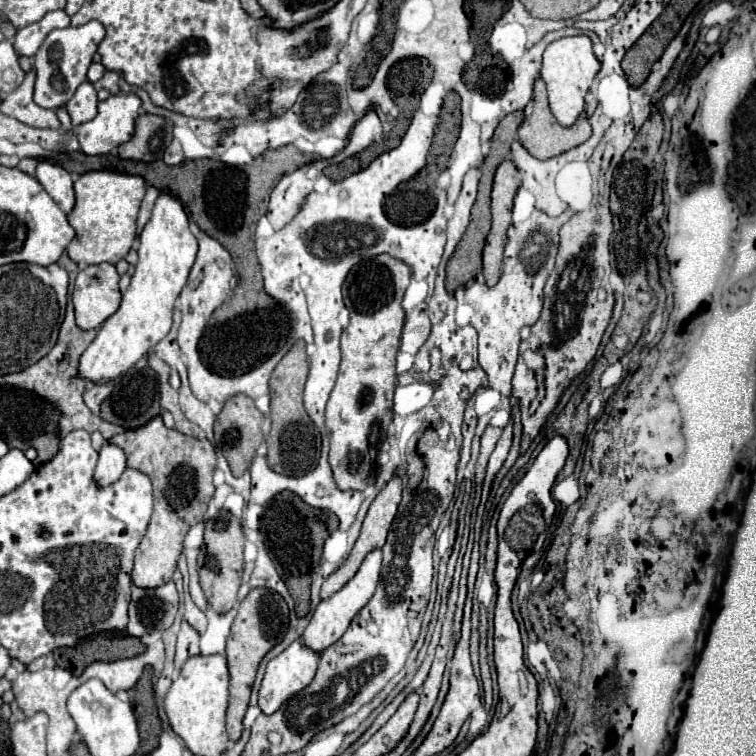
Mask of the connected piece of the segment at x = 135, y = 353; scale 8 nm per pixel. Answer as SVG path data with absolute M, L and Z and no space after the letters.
M167 189L159 193L153 215L139 239L139 263L135 265L131 285L123 293L119 309L99 327L95 341L81 355L79 375L95 383L107 383L125 373L169 333L175 299L185 287L195 263L197 239L189 229L189 217L183 203Z

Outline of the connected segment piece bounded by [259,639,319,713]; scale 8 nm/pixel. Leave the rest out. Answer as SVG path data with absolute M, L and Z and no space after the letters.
M303 639L293 641L281 655L267 663L265 679L259 691L263 713L275 713L291 695L305 689L317 671L319 653L309 649Z

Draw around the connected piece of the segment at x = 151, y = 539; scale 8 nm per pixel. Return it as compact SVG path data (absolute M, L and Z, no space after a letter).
M161 417L151 419L139 429L115 435L109 439L109 443L125 451L129 469L145 473L153 483L153 517L145 537L135 551L133 583L143 589L161 587L171 581L183 551L183 539L187 531L203 519L207 503L215 493L215 447L207 439L193 439L177 429L167 429Z

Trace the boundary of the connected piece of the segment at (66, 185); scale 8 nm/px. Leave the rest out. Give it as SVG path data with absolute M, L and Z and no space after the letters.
M39 161L37 163L37 181L43 185L43 189L55 199L55 203L61 207L63 213L71 213L75 205L75 193L73 193L73 179L67 169L61 165Z

